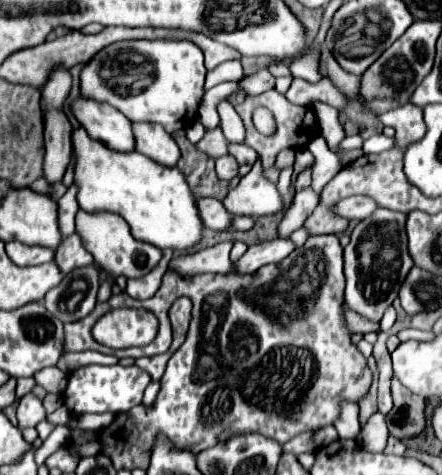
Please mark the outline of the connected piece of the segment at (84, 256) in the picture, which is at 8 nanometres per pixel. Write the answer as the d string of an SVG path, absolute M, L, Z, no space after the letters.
M77 234L65 238L55 250L55 264L59 266L61 274L69 274L75 268L83 268L93 264L93 256L83 248Z

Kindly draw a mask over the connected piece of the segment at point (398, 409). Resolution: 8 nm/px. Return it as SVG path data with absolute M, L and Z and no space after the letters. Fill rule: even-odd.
M391 378L391 394L393 394L393 410L387 414L389 434L405 440L423 432L425 428L425 398L415 396L399 380Z

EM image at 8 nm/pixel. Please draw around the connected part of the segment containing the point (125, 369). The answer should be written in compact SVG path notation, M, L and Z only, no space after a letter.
M83 366L69 374L69 384L63 394L65 406L73 414L83 412L127 412L129 408L141 404L143 392L151 376L135 366Z

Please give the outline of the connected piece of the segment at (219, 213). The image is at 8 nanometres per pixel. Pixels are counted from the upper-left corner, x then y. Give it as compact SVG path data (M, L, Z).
M197 198L199 218L203 220L203 226L209 230L227 230L231 224L231 214L223 208L223 204L215 198Z

